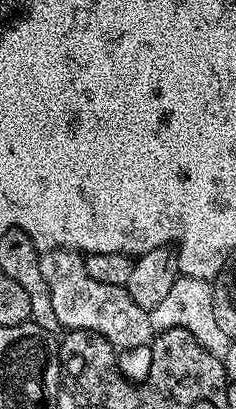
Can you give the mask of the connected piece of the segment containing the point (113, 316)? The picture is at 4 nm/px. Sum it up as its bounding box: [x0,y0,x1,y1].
[40,250,155,350]

